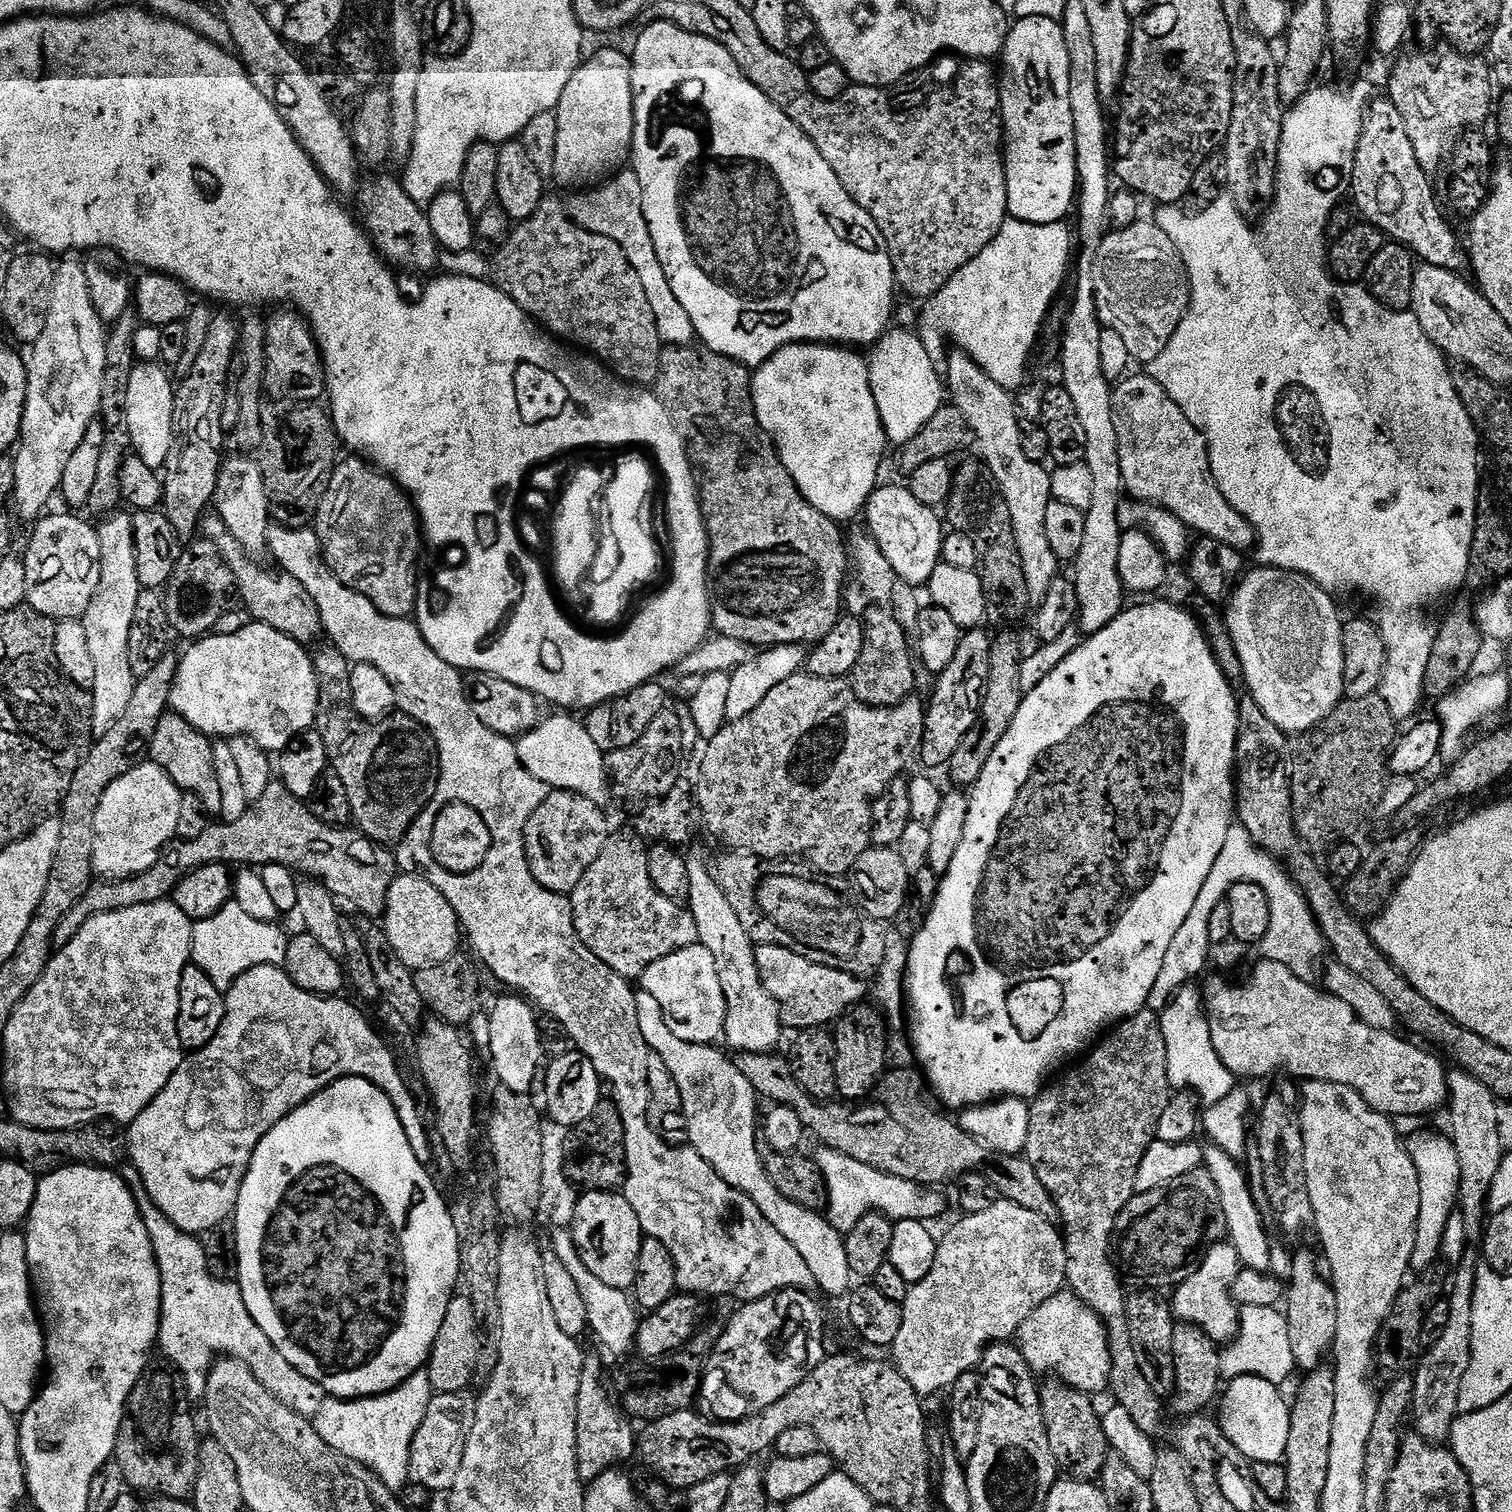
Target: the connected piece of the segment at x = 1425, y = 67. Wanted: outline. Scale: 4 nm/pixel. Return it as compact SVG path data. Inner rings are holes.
M1444 52L1401 55L1388 80L1387 99L1398 106L1398 114L1406 122L1406 134L1414 142L1414 154L1429 174L1451 157L1457 140L1465 132L1479 129L1487 120L1489 123L1494 112L1494 73L1489 61L1480 54L1451 55Z

